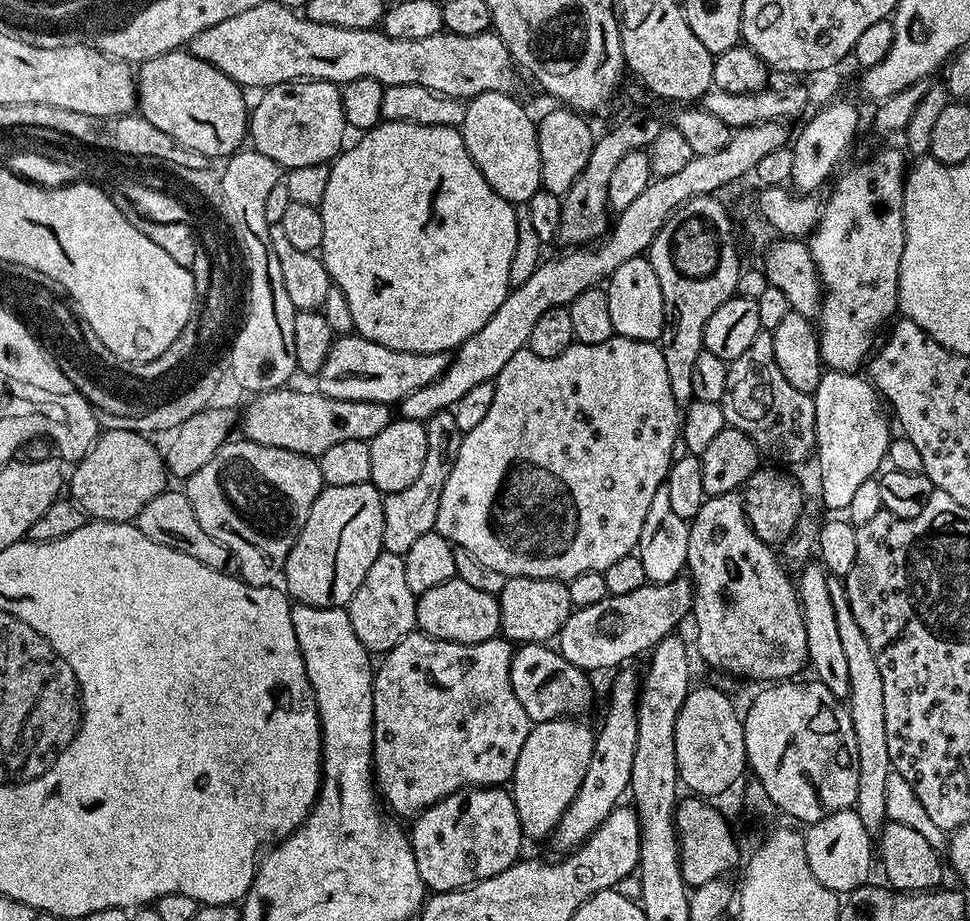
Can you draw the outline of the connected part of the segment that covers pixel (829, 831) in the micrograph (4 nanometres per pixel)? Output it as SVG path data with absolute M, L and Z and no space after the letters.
M854 810L835 812L822 818L816 824L807 825L803 838L806 862L810 866L814 878L818 878L818 882L822 882L822 886L826 886L837 894L847 894L853 892L855 888L863 888L865 884L869 883L871 876L868 875L872 872L872 864L874 868L874 840L866 830L866 826L862 826L862 818L858 818L858 814Z

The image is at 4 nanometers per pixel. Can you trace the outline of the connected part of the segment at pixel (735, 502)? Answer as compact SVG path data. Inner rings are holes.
M739 491L718 494L707 497L698 510L698 514L690 521L690 550L688 551L687 575L692 581L692 611L691 619L696 619L696 648L700 651L700 656L712 668L721 668L724 672L729 672L732 676L745 676L748 680L768 680L764 682L788 682L800 671L805 671L808 664L808 646L806 644L806 622L800 609L800 593L797 585L788 577L788 572L783 568L781 557L773 545L767 544L758 538L751 528L746 515L746 500Z

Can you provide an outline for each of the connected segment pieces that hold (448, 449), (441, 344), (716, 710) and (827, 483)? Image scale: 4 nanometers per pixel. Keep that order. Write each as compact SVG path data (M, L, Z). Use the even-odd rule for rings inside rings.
M451 410L439 412L424 424L426 430L426 463L418 478L401 492L389 492L384 496L384 521L382 522L383 551L404 557L406 550L414 546L422 534L433 531L438 518L438 502L444 498L442 489L448 485L450 470L454 470L454 458L458 458L458 446L462 446L464 433L458 430Z
M384 120L363 133L359 139L357 144L349 143L331 161L326 194L318 205L322 214L322 246L319 253L328 275L332 277L333 285L340 288L342 294L346 294L346 302L350 302L350 314L356 320L355 331L370 342L378 342L378 346L403 352L451 353L465 344L475 332L482 330L494 310L498 310L498 306L502 306L508 297L510 258L514 258L514 242L518 242L515 209L493 190L490 182L486 182L466 150L464 133L459 127L415 124L409 120Z
M696 688L689 691L686 702L678 714L674 734L678 754L678 780L689 788L689 793L700 798L720 796L743 772L746 772L746 746L744 722L736 713L732 700L716 688Z
M825 371L812 396L816 419L816 450L814 460L820 463L820 480L825 509L843 513L858 486L877 475L882 464L882 453L886 444L876 432L868 436L868 420L880 420L884 412L880 409L881 397L863 375L856 372Z

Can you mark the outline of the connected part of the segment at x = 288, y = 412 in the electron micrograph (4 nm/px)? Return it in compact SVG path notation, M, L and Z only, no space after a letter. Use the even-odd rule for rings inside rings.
M293 386L261 392L244 416L243 435L262 446L274 446L297 452L303 456L319 458L337 442L351 440L375 441L376 436L390 423L389 405L378 402L358 402L323 396L319 390L299 392Z

